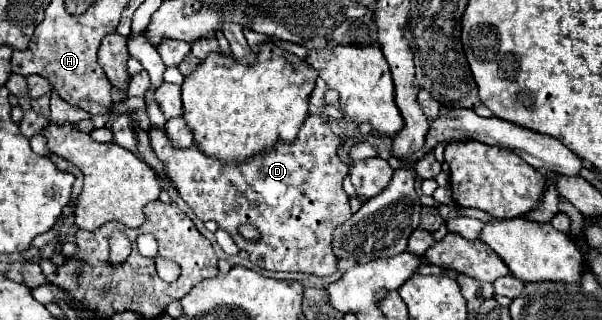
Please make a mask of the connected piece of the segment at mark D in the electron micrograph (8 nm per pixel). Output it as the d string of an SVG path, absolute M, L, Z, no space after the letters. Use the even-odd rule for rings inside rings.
M308 115L298 131L298 137L294 141L278 141L274 147L268 147L260 151L258 155L248 157L242 163L236 161L218 161L216 157L204 155L198 145L190 145L188 149L174 147L164 131L150 125L148 129L152 149L162 159L162 163L168 169L168 175L172 183L176 185L180 197L188 203L188 207L196 213L200 221L216 221L220 229L232 235L238 249L248 251L250 261L266 271L298 271L308 275L326 277L336 273L338 259L332 251L332 233L338 225L342 225L346 219L350 219L350 205L348 197L344 197L342 181L350 173L350 165L344 163L338 155L338 149L342 145L342 139L332 133L328 121L322 115ZM242 223L254 225L262 239L260 241L246 241L238 233L238 227Z

